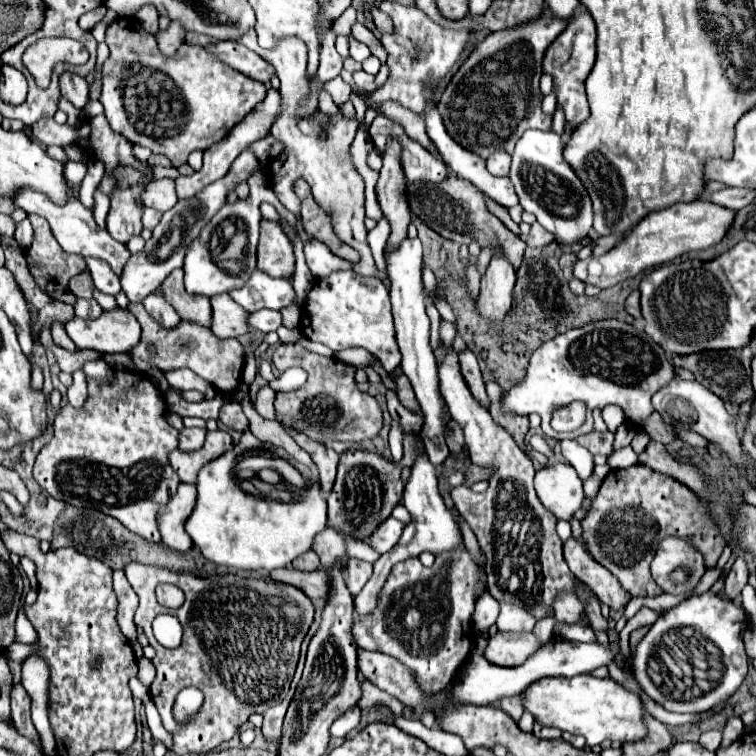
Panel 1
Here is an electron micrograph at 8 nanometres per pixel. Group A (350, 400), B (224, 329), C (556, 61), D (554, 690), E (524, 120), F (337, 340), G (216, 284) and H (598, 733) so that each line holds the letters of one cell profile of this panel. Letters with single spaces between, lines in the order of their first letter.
A
B
C
D H
E
F
G

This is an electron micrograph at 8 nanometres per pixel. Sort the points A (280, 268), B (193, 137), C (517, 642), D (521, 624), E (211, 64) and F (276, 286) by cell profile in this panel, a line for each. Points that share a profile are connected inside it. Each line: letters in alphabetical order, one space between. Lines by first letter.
A
B E
C
D
F

